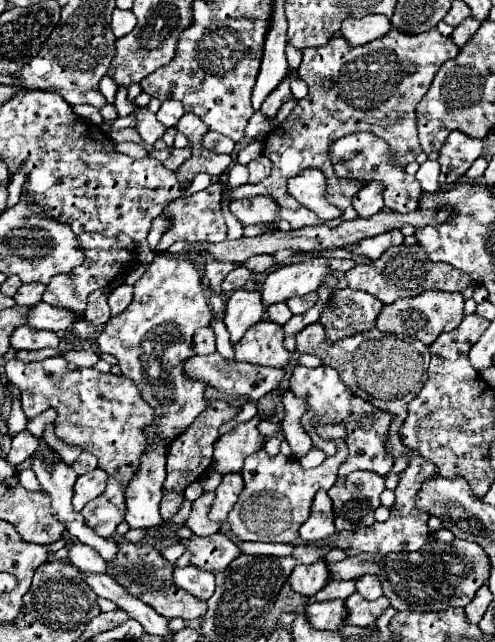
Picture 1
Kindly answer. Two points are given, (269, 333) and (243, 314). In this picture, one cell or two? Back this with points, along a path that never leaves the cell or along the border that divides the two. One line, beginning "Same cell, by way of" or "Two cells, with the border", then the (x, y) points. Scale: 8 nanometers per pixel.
Two cells, with the border (233, 345), (236, 344), (236, 342), (239, 342), (244, 337), (244, 334), (254, 324), (258, 324), (258, 322), (261, 322), (263, 319), (266, 318)

